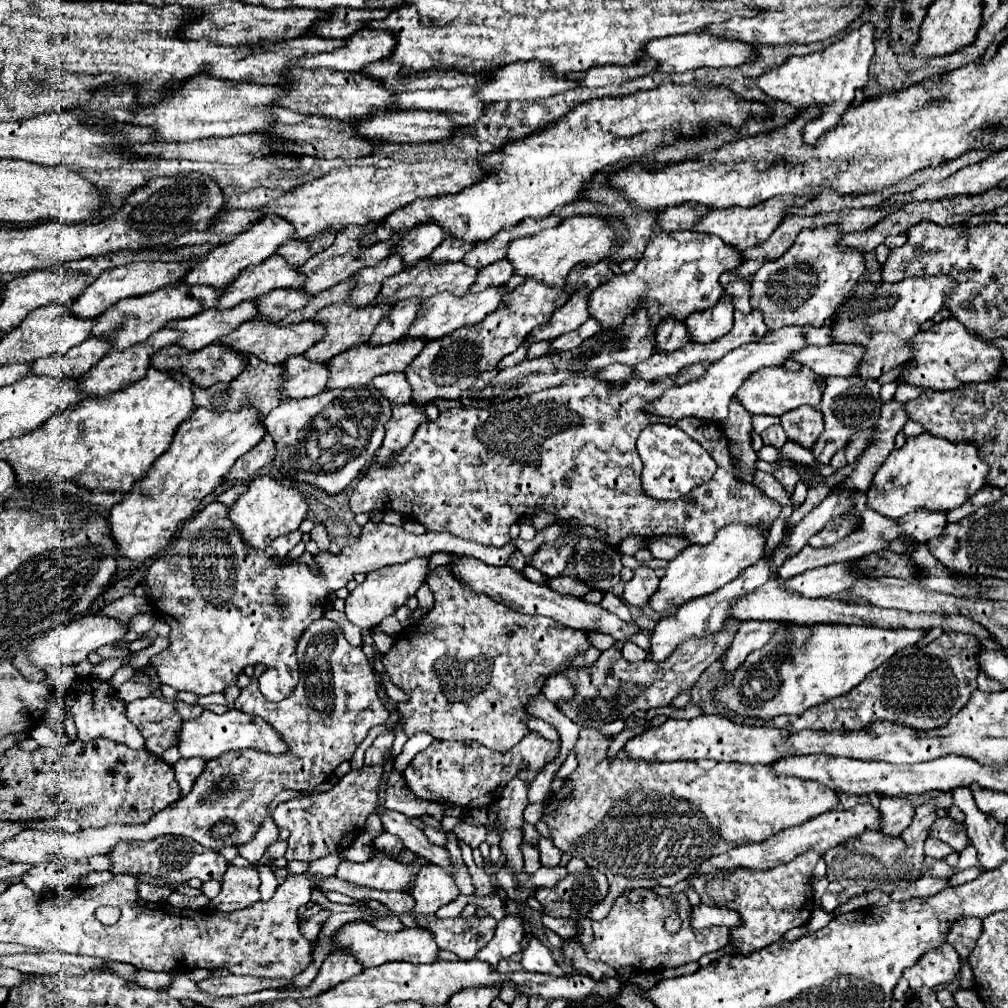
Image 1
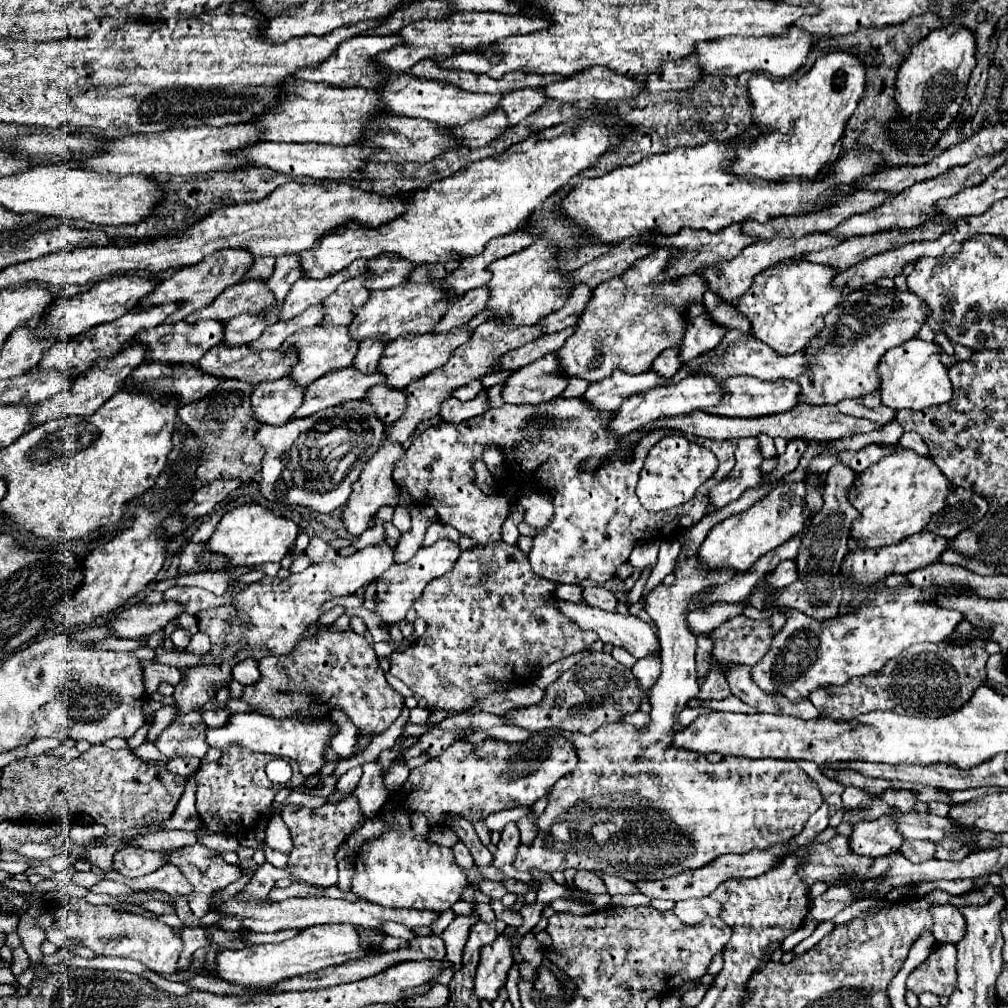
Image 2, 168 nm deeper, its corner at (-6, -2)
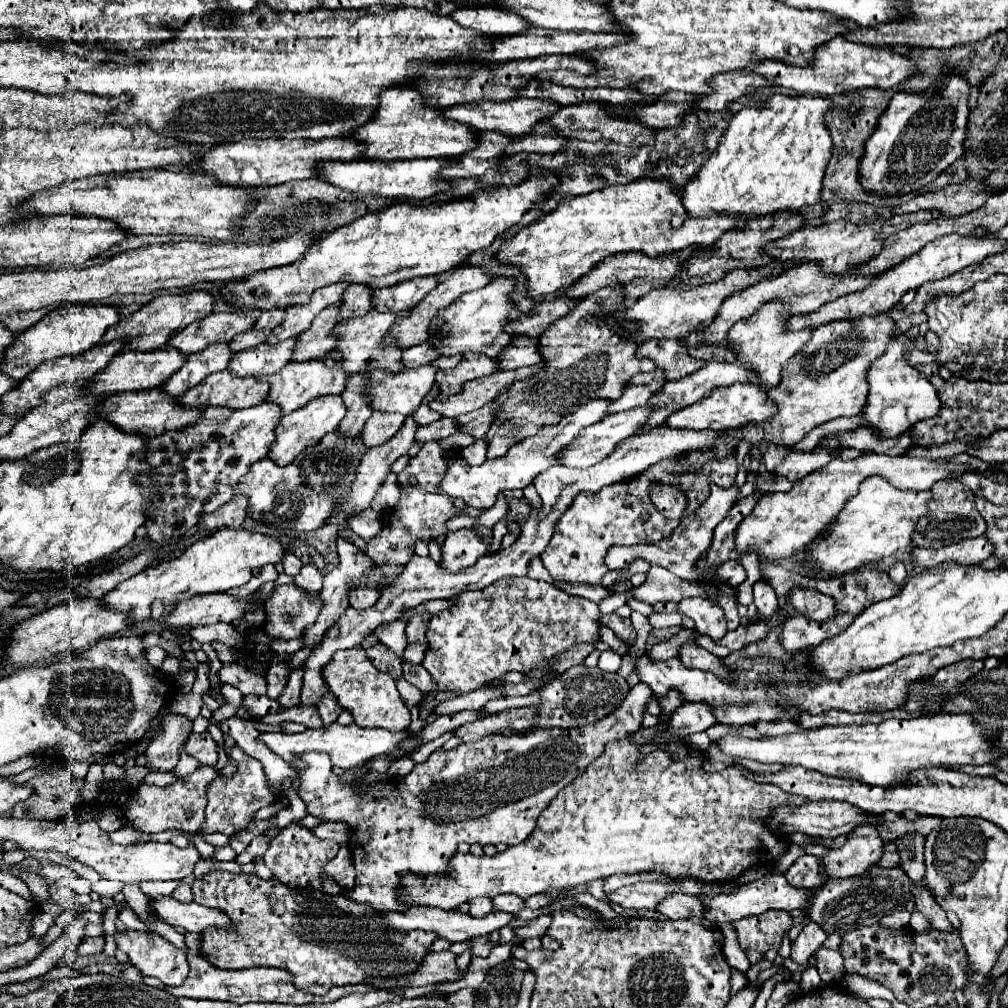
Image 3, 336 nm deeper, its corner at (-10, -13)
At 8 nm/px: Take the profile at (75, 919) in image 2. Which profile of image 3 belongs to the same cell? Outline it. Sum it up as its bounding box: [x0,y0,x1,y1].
[115,931,189,987]

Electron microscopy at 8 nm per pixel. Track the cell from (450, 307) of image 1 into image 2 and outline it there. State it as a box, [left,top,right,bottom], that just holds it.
[379,324,471,388]

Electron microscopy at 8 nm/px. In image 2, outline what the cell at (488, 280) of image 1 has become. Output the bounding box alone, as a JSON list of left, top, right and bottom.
[435,288,489,332]

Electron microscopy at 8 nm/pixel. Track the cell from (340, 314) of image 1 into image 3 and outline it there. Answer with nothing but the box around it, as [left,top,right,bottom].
[257,359,347,415]

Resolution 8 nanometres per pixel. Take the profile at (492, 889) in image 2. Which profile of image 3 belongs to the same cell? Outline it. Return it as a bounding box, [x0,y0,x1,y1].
[493,895,525,913]

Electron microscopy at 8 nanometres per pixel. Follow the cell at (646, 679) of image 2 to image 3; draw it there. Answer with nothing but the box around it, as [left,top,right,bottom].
[299,683,651,913]

